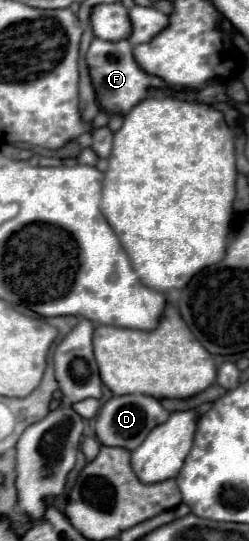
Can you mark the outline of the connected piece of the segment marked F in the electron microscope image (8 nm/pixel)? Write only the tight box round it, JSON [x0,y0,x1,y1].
[86,39,164,113]

